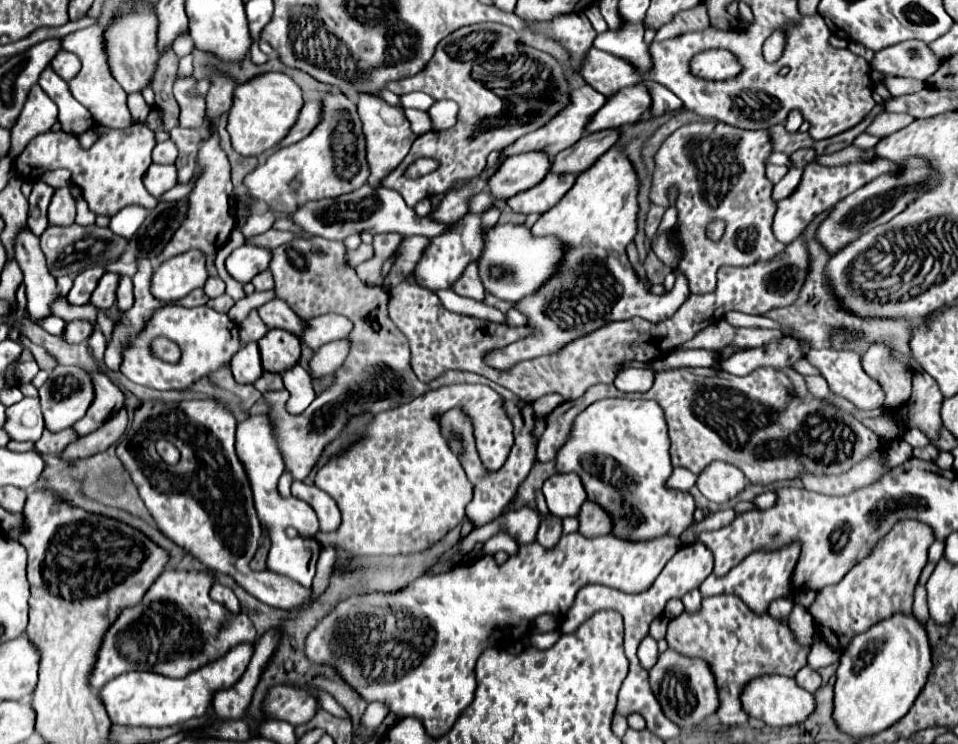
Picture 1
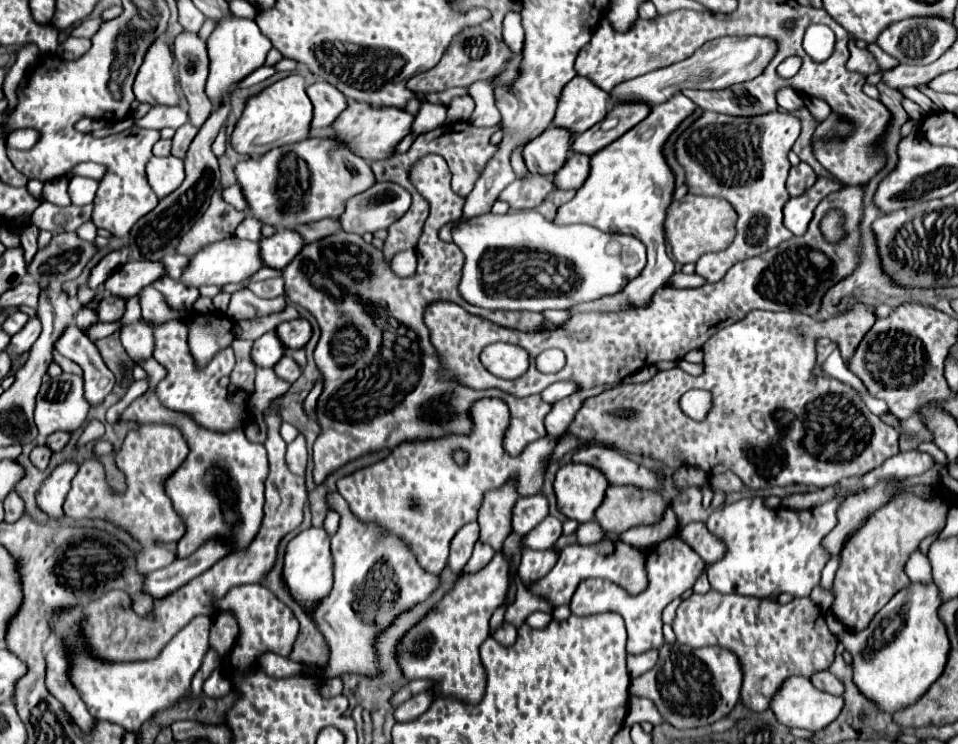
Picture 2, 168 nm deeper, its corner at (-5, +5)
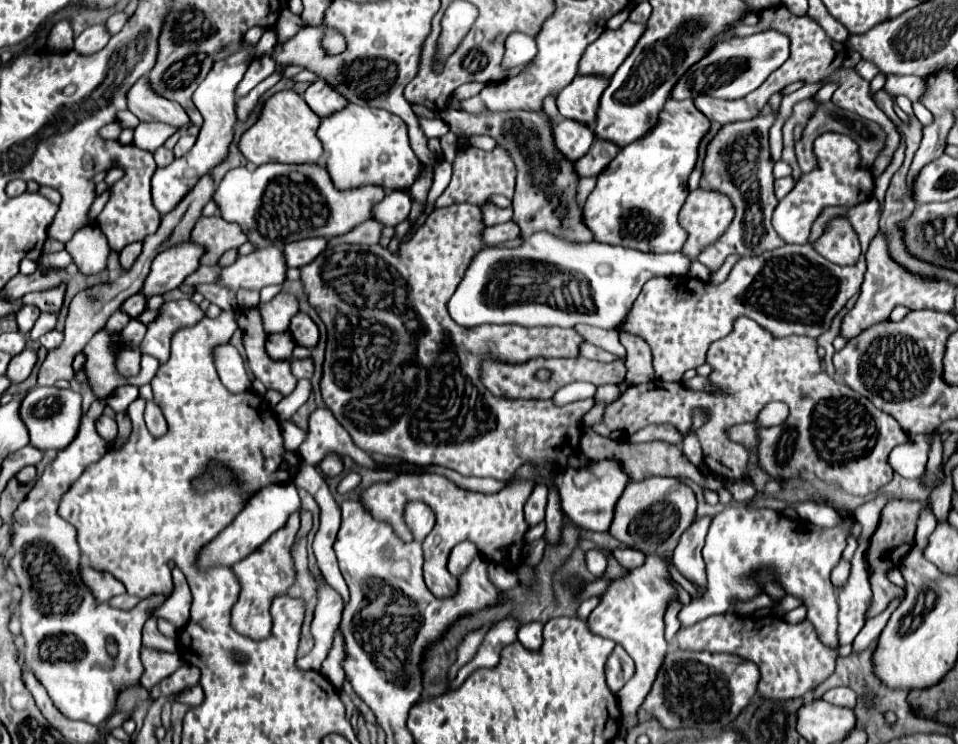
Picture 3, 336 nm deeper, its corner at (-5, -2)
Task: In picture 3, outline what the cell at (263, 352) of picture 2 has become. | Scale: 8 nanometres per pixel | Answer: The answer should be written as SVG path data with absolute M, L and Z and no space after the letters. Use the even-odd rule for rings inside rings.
M290 331L270 333L268 339L266 339L266 351L268 351L268 355L274 357L274 359L290 359L294 345L296 345L296 343L294 343Z

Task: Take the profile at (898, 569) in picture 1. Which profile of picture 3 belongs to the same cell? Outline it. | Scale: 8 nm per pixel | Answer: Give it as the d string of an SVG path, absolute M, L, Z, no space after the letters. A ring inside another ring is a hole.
M890 501L884 509L882 509L882 517L880 517L880 523L878 523L878 529L876 533L872 535L872 541L870 541L870 549L868 549L868 565L870 565L870 583L872 583L872 593L874 593L874 599L872 599L872 609L868 611L868 619L870 617L876 617L880 615L888 603L902 595L904 589L892 585L888 579L886 579L886 573L894 567L900 565L902 557L908 553L908 549L912 549L914 545L914 533L916 533L916 513L920 513L920 505L924 503L912 503L912 501Z

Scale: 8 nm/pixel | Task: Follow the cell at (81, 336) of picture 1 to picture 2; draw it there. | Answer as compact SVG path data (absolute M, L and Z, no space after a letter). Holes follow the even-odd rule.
M106 294L96 306L98 322L116 322L124 312L124 302L124 298L112 298L110 294Z

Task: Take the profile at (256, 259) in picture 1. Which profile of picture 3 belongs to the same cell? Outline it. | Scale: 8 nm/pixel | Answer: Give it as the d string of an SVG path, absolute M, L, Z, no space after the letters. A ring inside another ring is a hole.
M322 237L288 243L284 247L288 267L304 267L304 265L312 263L326 249L326 243L328 243L328 239L322 239Z

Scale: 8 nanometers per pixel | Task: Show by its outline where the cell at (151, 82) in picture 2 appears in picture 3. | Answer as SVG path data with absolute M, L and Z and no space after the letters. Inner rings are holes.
M142 77L128 93L128 109L144 123L160 121L166 125L172 125L176 129L186 129L190 123L186 111L176 105L174 101L160 99L152 89L148 89L148 79Z

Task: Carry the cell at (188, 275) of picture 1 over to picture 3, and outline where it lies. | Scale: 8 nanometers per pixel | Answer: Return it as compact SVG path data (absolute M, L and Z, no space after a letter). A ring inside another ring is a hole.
M268 247L268 249L256 249L248 255L242 255L238 257L230 267L224 267L220 271L220 277L222 277L222 283L230 289L262 289L264 285L282 285L286 281L286 271L288 271L288 265L286 265L286 257L284 257L284 251L280 251L278 247Z

